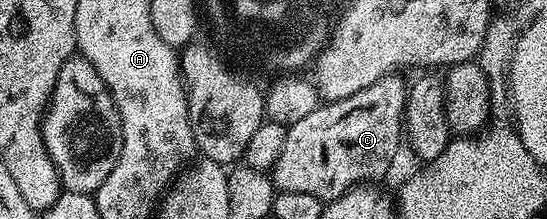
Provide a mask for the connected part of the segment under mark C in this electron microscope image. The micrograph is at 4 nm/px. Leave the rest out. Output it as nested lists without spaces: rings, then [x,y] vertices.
[[[391,72],[383,79],[371,83],[371,87],[363,87],[363,91],[347,95],[347,99],[320,104],[315,111],[288,126],[283,151],[271,170],[274,186],[283,193],[300,191],[328,203],[341,197],[348,189],[355,189],[373,179],[369,177],[383,176],[397,157],[397,144],[400,146],[403,141],[407,81],[401,77],[404,76],[400,72]]]

